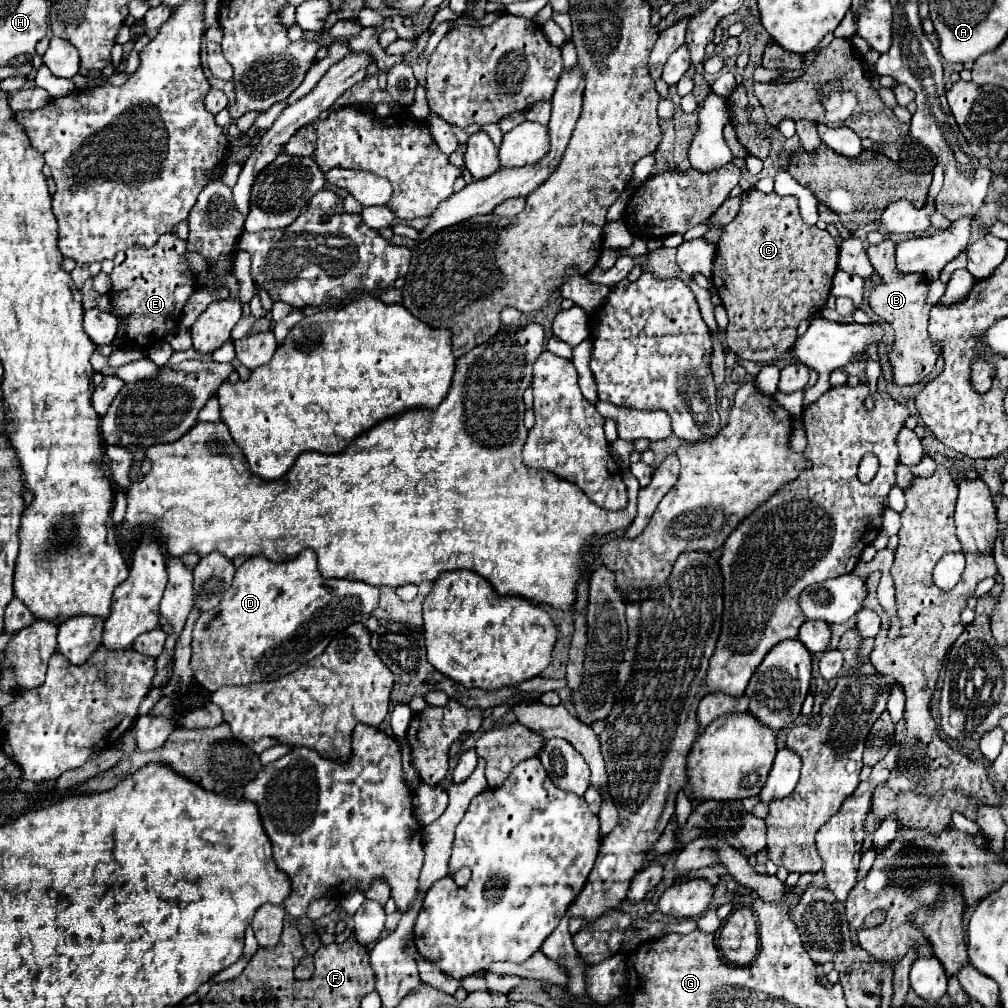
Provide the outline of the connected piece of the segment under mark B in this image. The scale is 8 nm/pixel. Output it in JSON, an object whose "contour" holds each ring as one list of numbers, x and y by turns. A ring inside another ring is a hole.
{"contour":[[884,239,882,243,868,247,868,259,874,265,876,273,882,277,882,285,870,293,870,307,876,315,880,315,886,323,890,323,896,331,894,347,890,349,888,357,894,367,894,383,898,385,912,385,920,379,928,377,936,357,940,355,940,347,930,339,928,327,928,313,930,305,926,303,928,283,922,275,896,275,894,269,894,241]]}

